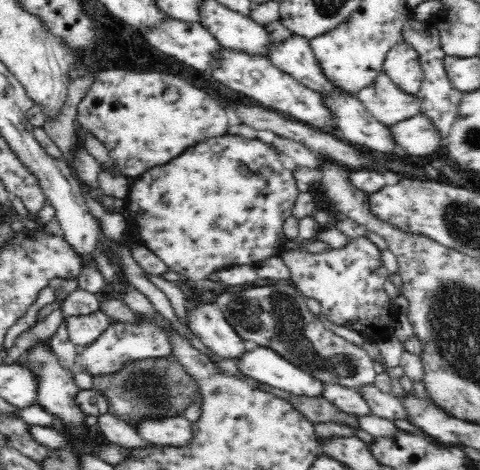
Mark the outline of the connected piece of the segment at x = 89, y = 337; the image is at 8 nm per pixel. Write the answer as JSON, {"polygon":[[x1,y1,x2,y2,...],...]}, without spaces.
{"polygon":[[100,310,85,317,66,317,70,342,77,349,89,346,111,324]]}

